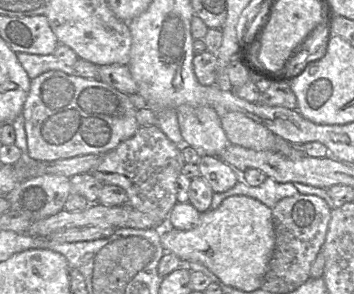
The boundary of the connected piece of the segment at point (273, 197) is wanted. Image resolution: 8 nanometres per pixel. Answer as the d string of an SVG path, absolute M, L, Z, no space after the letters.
M268 176L260 186L256 187L252 187L244 181L239 181L226 192L214 192L210 210L217 209L224 199L233 195L252 197L272 209L281 199L299 194L301 193L293 183L279 183Z

